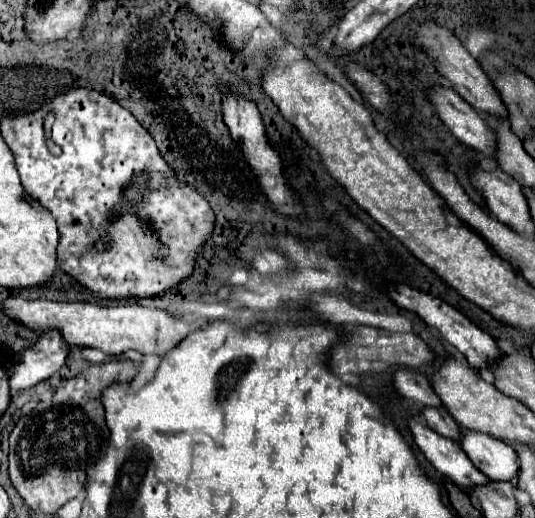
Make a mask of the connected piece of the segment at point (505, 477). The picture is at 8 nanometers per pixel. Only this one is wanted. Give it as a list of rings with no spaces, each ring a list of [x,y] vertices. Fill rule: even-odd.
[[[472,431],[462,433],[460,445],[480,469],[492,481],[512,481],[518,477],[518,455],[508,443],[500,443],[490,435],[476,435]]]

